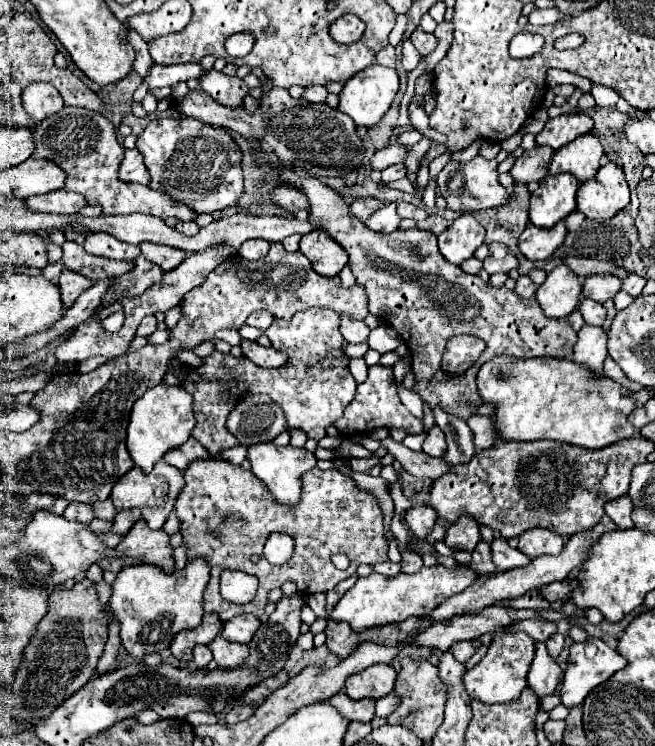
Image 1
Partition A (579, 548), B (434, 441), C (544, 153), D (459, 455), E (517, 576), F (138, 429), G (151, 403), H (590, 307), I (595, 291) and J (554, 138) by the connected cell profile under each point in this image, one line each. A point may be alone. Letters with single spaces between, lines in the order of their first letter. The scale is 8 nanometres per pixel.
A E
B
C
D
F G
H
I
J

